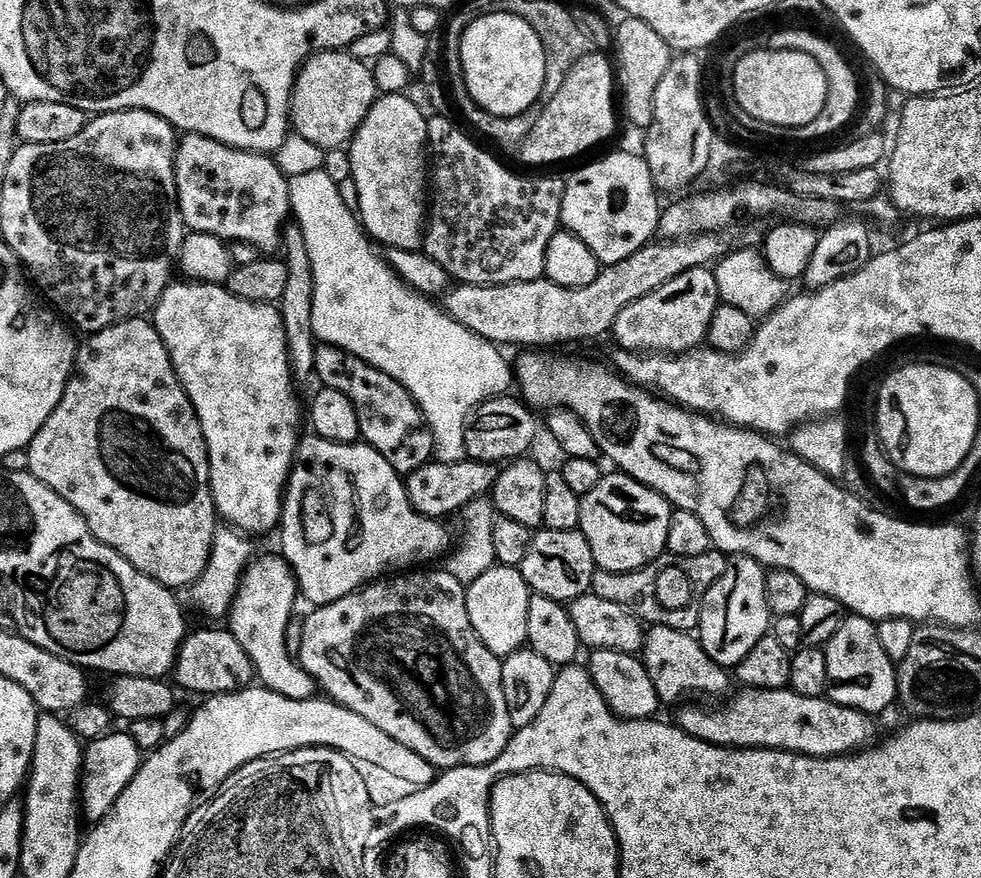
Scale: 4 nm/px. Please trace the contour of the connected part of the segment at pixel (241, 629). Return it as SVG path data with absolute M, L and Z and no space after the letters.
M283 555L259 556L244 570L232 611L226 617L227 631L239 642L242 650L250 654L250 662L256 667L259 683L263 687L291 700L311 700L318 692L316 679L300 667L293 653L292 656L288 653L288 636L284 633L284 628L292 624L292 611L298 601L296 573Z

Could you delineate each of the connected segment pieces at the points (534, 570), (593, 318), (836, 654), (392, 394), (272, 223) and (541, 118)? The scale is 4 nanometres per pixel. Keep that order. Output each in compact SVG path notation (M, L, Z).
M549 528L537 531L533 535L530 550L526 550L526 558L519 569L535 595L561 602L571 602L579 596L589 595L592 590L592 579L598 571L594 554L590 550L590 542L586 542L580 531Z
M720 234L693 236L690 240L669 240L653 242L647 248L638 250L626 262L609 264L590 282L590 286L567 288L558 286L546 278L534 282L514 282L513 284L461 284L449 287L442 297L442 307L458 326L466 326L474 334L486 338L491 344L525 344L528 350L544 350L547 344L580 344L583 340L596 340L599 336L608 336L614 322L618 322L618 314L630 306L630 302L638 302L638 298L646 298L658 286L666 286L678 274L695 268L707 268L715 265L730 252L730 246Z
M845 615L842 626L838 626L838 634L830 638L824 653L829 682L827 699L841 704L843 708L853 708L869 714L884 712L892 703L897 703L898 668L888 657L886 650L882 650L882 642L878 638L878 630L873 621L861 616Z
M321 343L316 348L314 366L315 379L320 379L323 387L338 390L354 402L363 443L378 450L378 454L382 454L382 458L386 458L401 477L411 476L433 459L436 443L428 429L424 411L418 402L414 402L410 390L406 390L402 382L333 344Z
M189 132L179 137L176 145L176 203L180 206L180 213L184 219L184 227L188 232L201 232L210 236L216 236L219 240L236 244L249 244L252 248L257 248L260 254L276 254L281 251L281 240L284 230L290 220L292 207L290 206L290 190L288 189L288 176L278 165L273 157L261 152L242 152L237 148L230 148L217 140L211 140L205 136L198 135L197 132Z
M597 52L585 55L568 74L558 95L538 111L503 120L492 116L492 132L483 137L530 166L544 166L572 160L606 141L616 130L614 114L616 99L615 69L611 59Z

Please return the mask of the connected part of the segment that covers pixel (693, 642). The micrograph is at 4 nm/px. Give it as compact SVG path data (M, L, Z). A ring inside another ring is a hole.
M661 624L651 625L644 633L642 659L648 668L650 682L654 682L654 690L658 694L661 705L668 706L668 704L676 703L679 705L689 698L700 698L696 696L720 696L728 688L729 669L723 668L718 662L714 662L714 658L710 658L710 654L706 654L706 650L700 645L699 639L691 631L674 630L670 626L662 626Z

